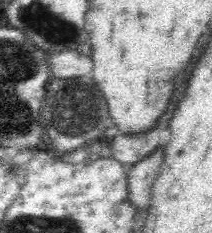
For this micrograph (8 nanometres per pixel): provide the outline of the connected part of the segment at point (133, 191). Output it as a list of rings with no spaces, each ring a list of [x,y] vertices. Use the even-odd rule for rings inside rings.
[[[161,147],[153,154],[149,154],[145,160],[132,166],[128,177],[128,201],[135,210],[147,209],[150,205],[149,194],[153,180],[159,174],[163,155]]]

